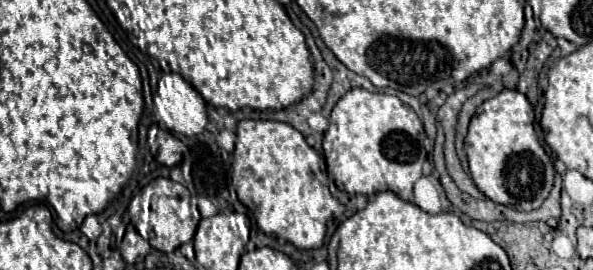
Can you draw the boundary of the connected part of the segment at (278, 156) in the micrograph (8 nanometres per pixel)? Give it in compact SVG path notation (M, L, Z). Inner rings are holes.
M243 119L236 129L235 151L233 151L233 185L237 187L239 201L253 211L257 225L263 233L283 237L297 249L319 249L325 239L327 221L343 215L345 207L331 195L327 187L327 173L321 169L321 157L307 145L301 131L283 121L253 121Z

